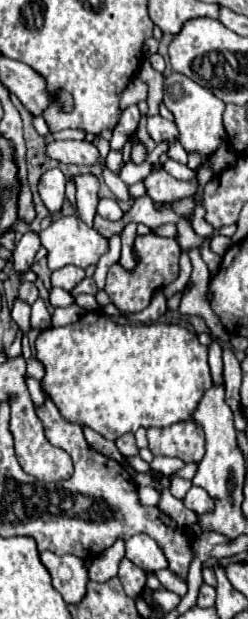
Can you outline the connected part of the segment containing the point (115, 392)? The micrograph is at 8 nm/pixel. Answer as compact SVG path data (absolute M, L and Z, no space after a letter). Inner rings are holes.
M89 312L85 314L81 320L69 324L69 326L61 326L61 328L47 328L41 332L41 336L37 338L37 360L45 366L45 378L41 382L43 390L49 394L49 398L55 402L55 406L59 408L59 412L63 414L63 418L67 418L69 422L75 424L85 424L89 428L93 428L95 432L99 432L103 438L107 440L117 440L121 434L125 432L135 432L137 428L165 428L171 426L175 422L183 422L183 420L191 420L193 412L201 400L201 396L213 386L211 380L211 372L209 372L209 364L207 364L207 346L203 346L197 336L193 332L189 332L183 326L177 324L117 324L113 320L109 320L105 314L101 312Z

